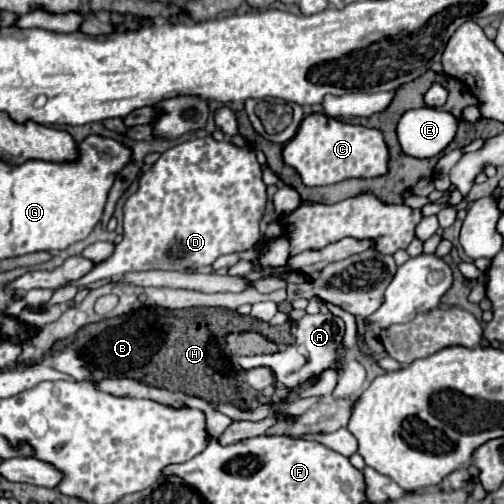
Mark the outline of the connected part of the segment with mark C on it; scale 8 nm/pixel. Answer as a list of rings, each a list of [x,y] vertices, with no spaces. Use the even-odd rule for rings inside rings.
[[[310,114],[302,120],[296,136],[284,148],[284,162],[302,176],[306,186],[328,186],[348,178],[374,178],[388,172],[388,148],[380,130],[354,126]]]

